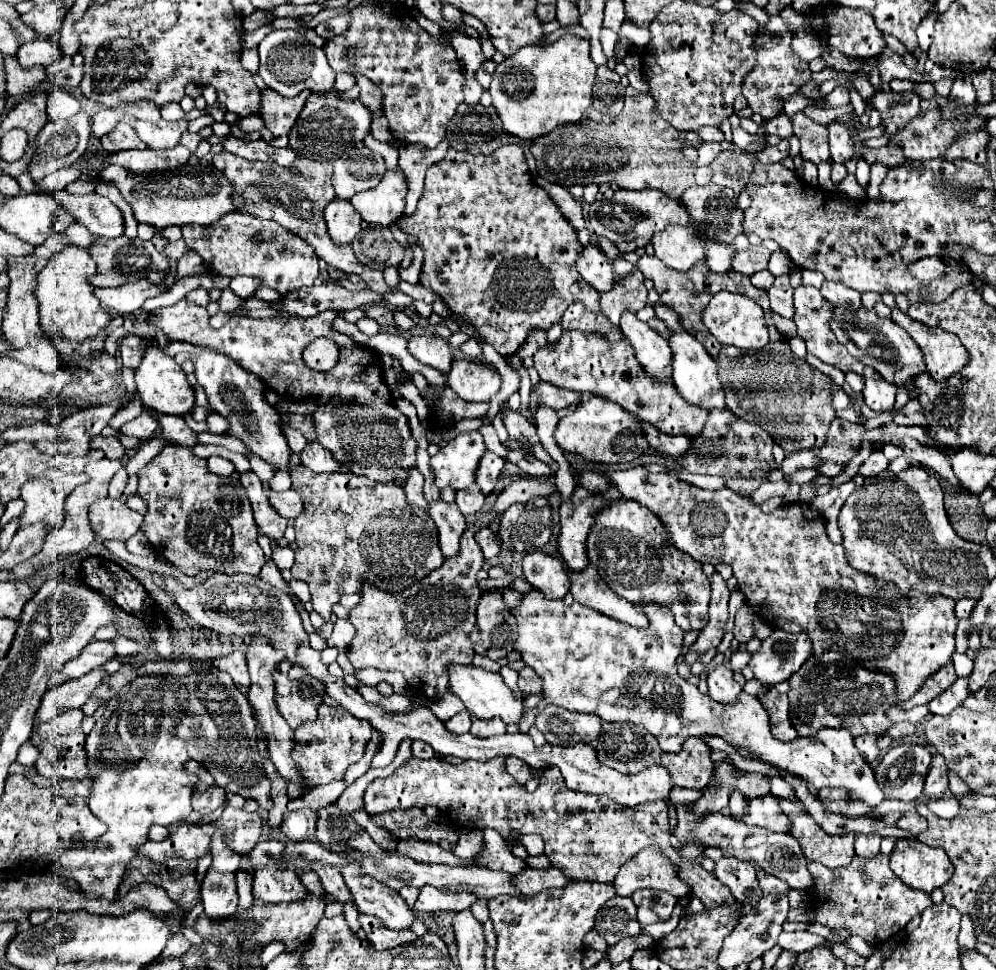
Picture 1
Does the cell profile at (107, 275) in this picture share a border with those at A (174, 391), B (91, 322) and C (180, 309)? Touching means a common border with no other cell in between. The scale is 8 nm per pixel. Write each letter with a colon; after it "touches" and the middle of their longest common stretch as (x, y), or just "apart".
A: apart
B: touches (95, 268)
C: apart

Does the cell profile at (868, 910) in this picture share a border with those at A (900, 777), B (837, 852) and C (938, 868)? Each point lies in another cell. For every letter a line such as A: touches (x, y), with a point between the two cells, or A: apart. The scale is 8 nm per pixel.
A: apart
B: touches (832, 868)
C: touches (902, 881)

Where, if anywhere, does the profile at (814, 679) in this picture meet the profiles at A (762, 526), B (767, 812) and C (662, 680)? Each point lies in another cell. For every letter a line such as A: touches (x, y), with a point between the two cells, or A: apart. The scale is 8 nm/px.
A: touches (896, 681)
B: apart
C: touches (832, 728)

